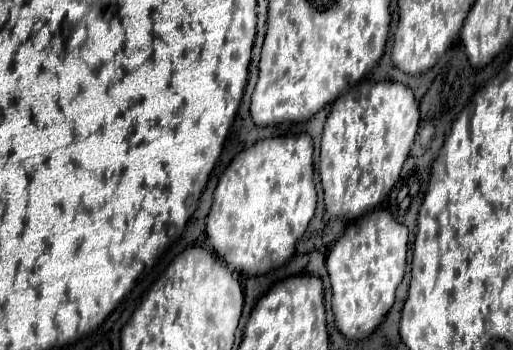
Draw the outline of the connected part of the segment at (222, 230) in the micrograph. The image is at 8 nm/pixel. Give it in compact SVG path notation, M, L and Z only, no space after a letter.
M281 135L265 139L241 151L219 177L213 207L207 215L207 243L213 253L239 275L265 275L281 267L295 251L295 243L303 237L313 213L317 193L313 185L313 141L309 135Z

